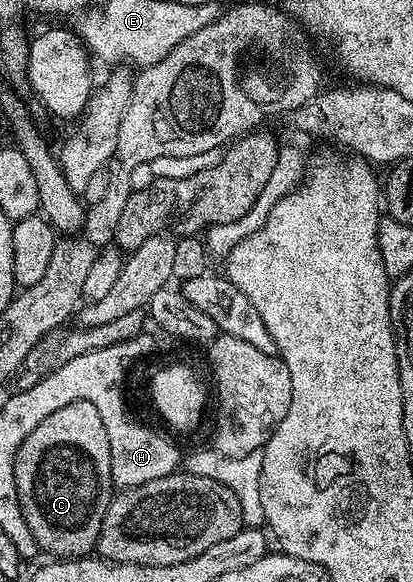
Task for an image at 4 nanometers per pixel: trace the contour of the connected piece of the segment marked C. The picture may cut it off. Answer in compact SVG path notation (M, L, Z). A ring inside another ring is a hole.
M89 402L58 408L24 441L20 458L32 465L32 478L17 473L20 503L41 551L57 559L83 558L96 550L108 504L114 497L110 440L98 408Z

